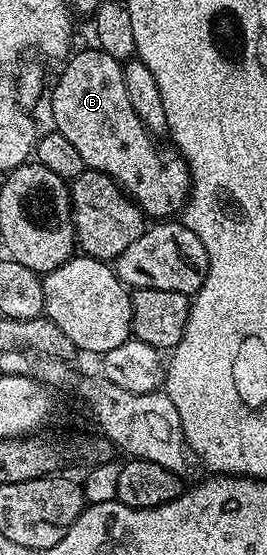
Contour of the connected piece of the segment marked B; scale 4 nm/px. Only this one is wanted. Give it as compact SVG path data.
M101 49L94 50L76 50L66 60L68 63L64 65L55 88L50 88L54 130L68 139L77 153L81 153L84 168L113 177L148 220L170 220L187 205L187 196L191 193L191 170L178 151L170 146L158 147L156 136L147 130L141 117L137 117L133 101L129 101L129 93L125 93L123 63Z

